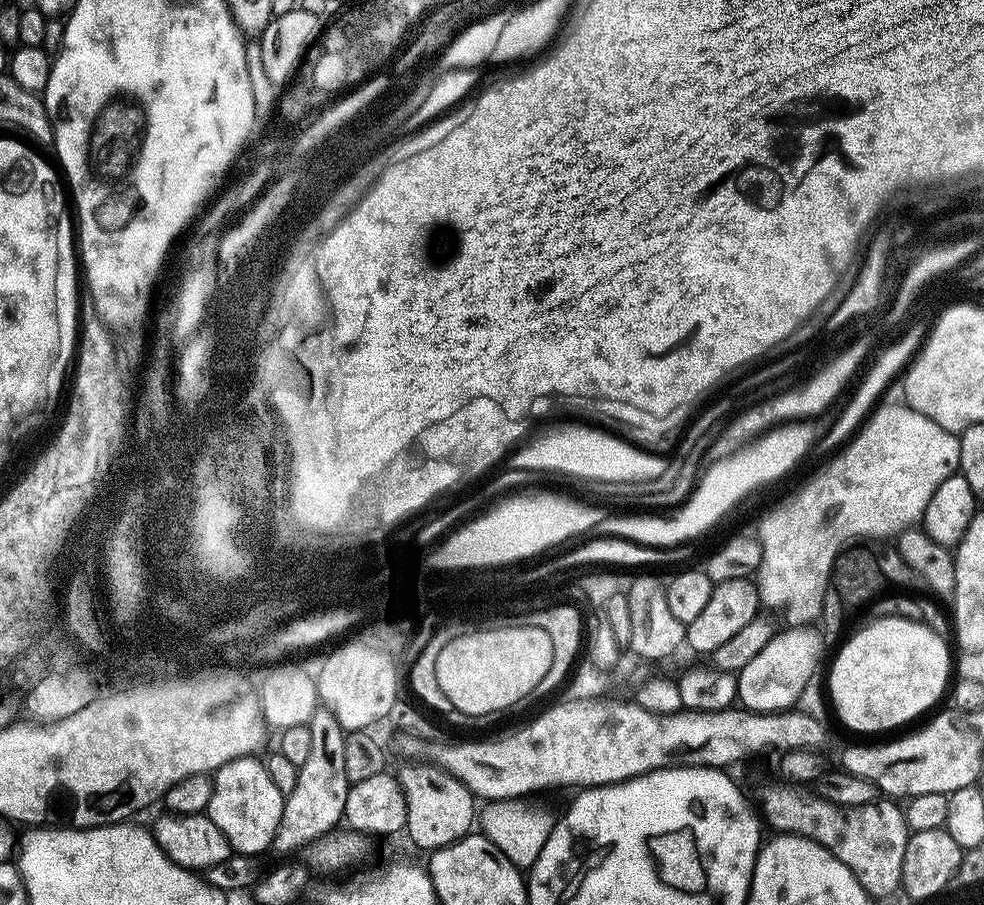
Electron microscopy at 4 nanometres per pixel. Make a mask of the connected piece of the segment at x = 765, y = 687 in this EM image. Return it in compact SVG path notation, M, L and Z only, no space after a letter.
M812 628L777 631L776 635L766 642L766 646L762 646L762 650L758 650L758 654L754 654L750 662L746 662L746 666L738 673L734 688L738 693L738 700L741 700L739 703L747 711L782 712L795 705L792 703L807 690L826 646L821 633L817 629L816 632Z

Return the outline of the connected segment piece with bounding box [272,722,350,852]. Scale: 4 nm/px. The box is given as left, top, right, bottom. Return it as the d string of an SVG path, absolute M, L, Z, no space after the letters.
M322 722L312 731L310 756L298 770L297 782L291 794L285 797L284 809L276 837L272 839L272 848L280 852L292 852L295 848L304 849L312 841L327 835L336 823L344 820L346 794L350 787L346 778L343 757L340 748L341 739L328 741L328 726Z

